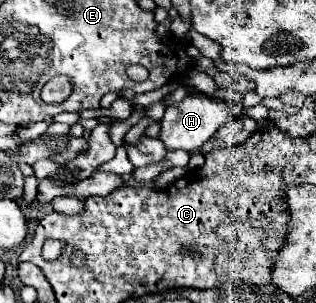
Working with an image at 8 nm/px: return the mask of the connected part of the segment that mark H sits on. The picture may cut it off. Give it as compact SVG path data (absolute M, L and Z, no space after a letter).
M187 93L185 99L181 99L179 103L167 107L163 121L161 121L161 141L165 143L165 147L169 151L173 149L185 149L185 151L199 151L215 131L219 131L227 121L231 119L229 115L229 103L225 101L217 101L217 99L209 99L203 93Z

